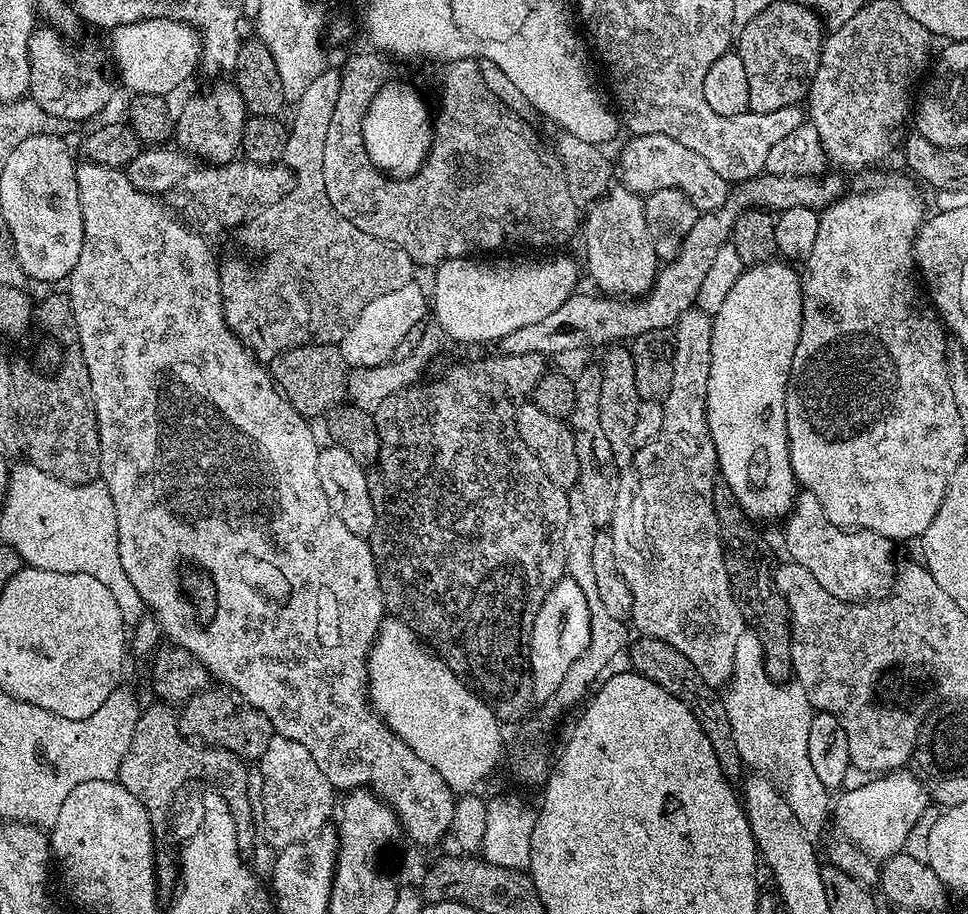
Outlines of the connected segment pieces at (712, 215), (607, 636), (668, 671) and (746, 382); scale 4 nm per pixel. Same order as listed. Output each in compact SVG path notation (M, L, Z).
M831 172L819 176L761 174L739 181L729 191L726 202L718 210L697 215L694 226L690 226L690 234L686 234L682 242L679 254L657 271L652 289L643 298L573 294L566 302L562 302L562 306L558 306L558 310L554 310L554 314L532 323L531 326L522 326L522 330L510 330L510 334L498 341L499 355L538 354L548 358L551 357L551 352L576 352L580 347L596 348L599 344L608 346L613 342L624 342L650 330L675 329L682 314L686 314L686 310L695 305L698 290L706 279L706 274L710 274L714 258L718 258L718 250L729 243L736 219L751 208L763 208L773 214L785 212L794 206L826 209L846 192L843 178L838 173Z
M578 490L569 491L568 505L570 506L570 522L566 526L566 566L568 567L566 576L567 579L578 582L578 586L582 586L582 594L586 594L587 604L591 607L591 644L586 646L586 650L574 662L574 666L570 666L570 670L566 670L566 678L562 678L558 690L554 690L552 697L539 705L540 713L536 717L533 715L527 721L527 724L529 723L528 729L525 730L524 737L521 738L520 745L517 746L516 753L512 756L512 776L518 783L525 784L528 788L534 787L535 784L537 786L543 785L548 779L550 760L548 764L548 748L544 745L548 731L559 722L563 712L570 711L576 703L579 705L593 691L598 674L601 673L605 663L615 653L625 649L630 638L626 628L628 626L623 621L611 617L602 604L602 598L599 597L594 566L592 565L594 538L598 526L590 518L590 510L586 510L584 495Z
M641 635L640 640L633 639L629 647L630 662L633 671L640 676L649 678L656 685L666 690L668 694L678 698L691 710L699 720L703 732L710 740L710 746L714 747L715 757L722 767L722 772L729 781L735 779L744 771L741 762L741 755L738 754L738 746L735 745L734 734L730 725L730 718L727 717L725 702L721 693L710 687L701 674L698 673L694 662L690 661L680 650L670 646L670 642L662 642L653 636Z
M780 258L768 260L765 264L754 264L745 267L744 273L734 282L726 302L722 302L722 310L712 316L712 337L710 338L710 378L706 390L706 422L710 426L710 438L714 442L716 451L716 467L719 475L728 483L730 490L734 490L734 498L753 522L760 520L783 521L792 511L798 495L796 475L790 460L790 446L788 445L788 431L786 430L786 386L790 378L790 370L794 362L794 350L798 346L798 338L802 330L802 306L804 305L804 285L799 271L796 272L791 263Z

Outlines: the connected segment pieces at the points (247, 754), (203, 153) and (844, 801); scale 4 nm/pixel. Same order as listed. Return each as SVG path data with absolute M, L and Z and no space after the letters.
M208 686L197 692L179 709L178 719L185 736L205 746L230 750L245 762L259 761L274 735L266 714L227 686Z
M220 78L215 81L216 84L209 92L200 92L197 96L192 96L184 105L180 112L174 116L174 144L179 151L195 158L200 162L207 162L209 165L228 164L241 155L240 143L242 142L242 130L244 124L249 118L247 106L242 102L242 94L237 90L235 83Z
M908 770L886 772L858 790L841 791L840 797L834 800L834 822L836 820L844 831L841 832L843 839L856 844L877 862L883 862L901 851L910 830L914 830L914 822L918 822L930 806L929 789L923 788L921 777L916 776L911 776Z

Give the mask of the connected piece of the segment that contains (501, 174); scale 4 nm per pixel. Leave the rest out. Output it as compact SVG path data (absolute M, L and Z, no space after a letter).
M458 63L447 72L447 80L444 80L444 115L440 116L439 125L433 129L432 148L424 159L424 165L418 171L404 179L389 178L380 169L375 168L366 154L366 146L360 148L356 144L356 124L350 126L350 122L338 122L334 126L334 120L330 120L330 127L326 133L326 146L322 150L322 178L326 182L326 198L342 214L343 219L348 219L358 229L374 238L384 240L388 245L401 248L410 256L416 266L432 264L438 266L444 260L462 260L475 257L477 254L500 254L503 248L556 248L564 244L572 235L577 235L582 224L581 209L574 202L574 194L570 194L570 186L566 186L566 174L562 170L560 160L555 157L551 149L546 150L537 134L510 109L505 102L496 102L488 97L484 85L480 83L480 77L476 67L469 63Z

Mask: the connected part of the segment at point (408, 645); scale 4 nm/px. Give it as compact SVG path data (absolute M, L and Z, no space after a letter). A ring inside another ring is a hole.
M388 618L380 625L380 632L372 644L368 656L368 699L372 711L388 725L388 728L422 758L442 774L442 782L452 788L453 793L468 794L496 768L504 752L504 736L500 733L501 721L485 700L480 699L459 676L444 665L437 653L433 652L408 624Z

